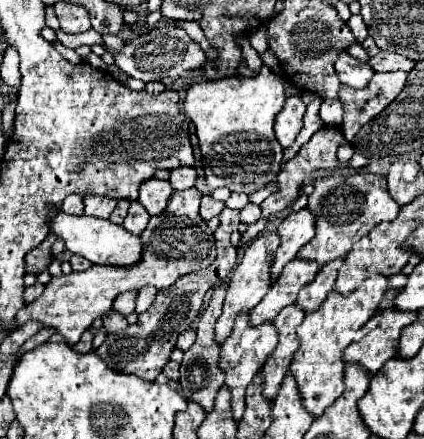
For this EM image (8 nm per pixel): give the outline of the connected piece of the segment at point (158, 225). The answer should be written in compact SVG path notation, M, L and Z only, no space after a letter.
M193 187L181 193L173 193L165 213L151 217L145 233L141 233L143 241L143 259L137 265L131 267L105 267L105 265L93 265L87 271L73 271L69 275L53 277L39 299L25 305L17 315L17 327L25 325L27 321L39 321L43 327L53 327L57 333L65 337L67 345L75 345L83 331L87 331L93 323L93 319L103 317L115 297L119 293L125 293L129 289L141 289L145 285L153 285L157 289L171 287L179 277L187 273L201 271L209 267L215 257L215 239L213 235L207 235L209 227L205 221L201 221L197 209L201 201L201 193Z

